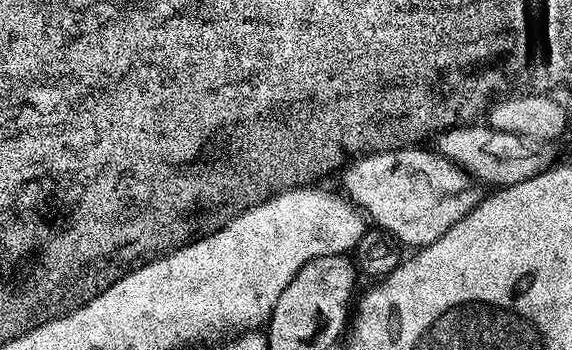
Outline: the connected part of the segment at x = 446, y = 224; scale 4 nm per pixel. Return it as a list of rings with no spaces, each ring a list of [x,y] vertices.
[[[405,146],[389,152],[370,152],[353,159],[343,169],[343,195],[351,200],[369,221],[381,232],[389,232],[400,245],[408,250],[419,250],[438,242],[454,222],[458,222],[474,210],[482,199],[482,188],[464,169],[447,160],[435,150],[426,152],[420,146]]]

